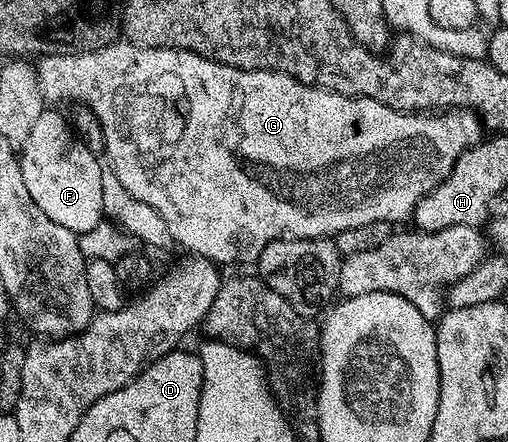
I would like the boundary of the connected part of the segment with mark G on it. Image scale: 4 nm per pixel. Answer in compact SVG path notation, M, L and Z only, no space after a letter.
M117 41L106 45L102 49L81 51L79 55L45 55L35 64L35 69L42 93L49 104L60 105L56 103L77 102L76 104L84 104L95 113L102 125L102 133L104 134L103 154L112 162L114 173L118 173L118 181L122 181L122 186L129 193L134 193L134 197L138 197L138 201L146 201L146 205L150 205L150 209L154 209L154 213L158 213L158 217L162 217L162 221L166 221L166 229L170 229L173 244L179 245L181 243L186 249L185 252L201 255L204 259L211 259L217 265L225 265L224 263L255 264L262 253L262 249L266 249L266 245L274 242L275 239L322 239L325 237L334 237L342 229L354 229L354 225L370 225L370 221L386 221L393 225L399 224L399 219L404 219L407 215L409 218L415 212L418 201L423 195L430 193L452 172L454 165L458 161L458 157L462 157L464 151L469 151L470 148L475 147L482 139L482 134L480 135L482 120L479 114L471 109L444 109L439 113L395 111L386 105L382 105L382 101L374 101L361 95L343 95L337 91L327 91L321 87L311 87L281 71L243 71L237 67L216 63L212 59L196 55L193 51L181 51L178 47L143 47L137 43Z

